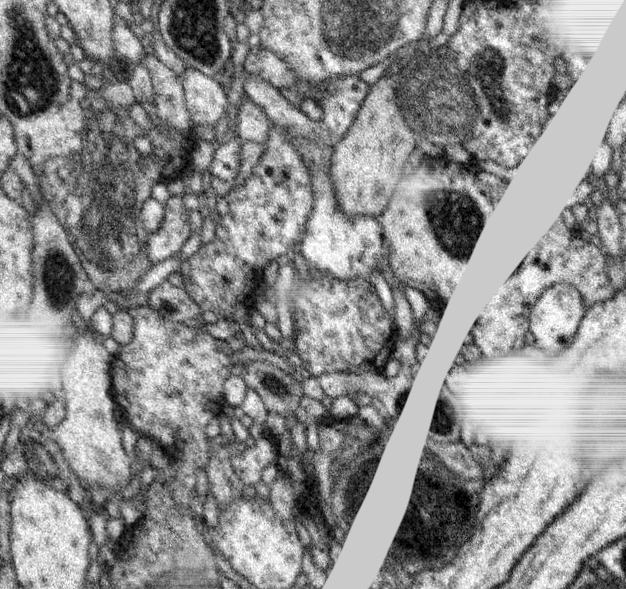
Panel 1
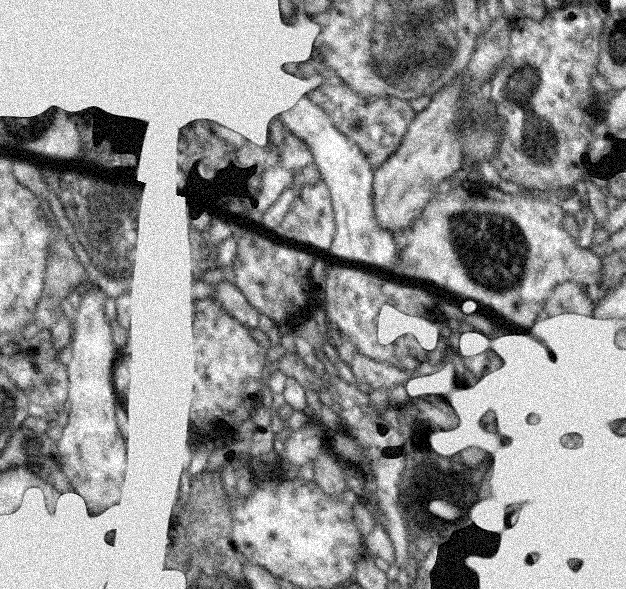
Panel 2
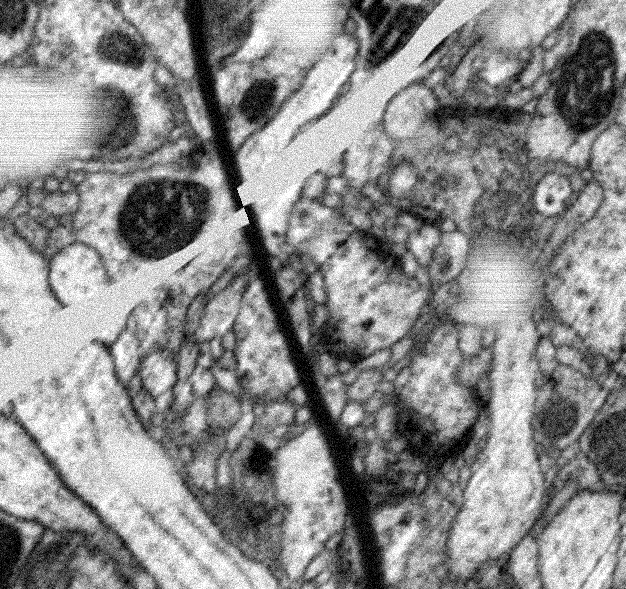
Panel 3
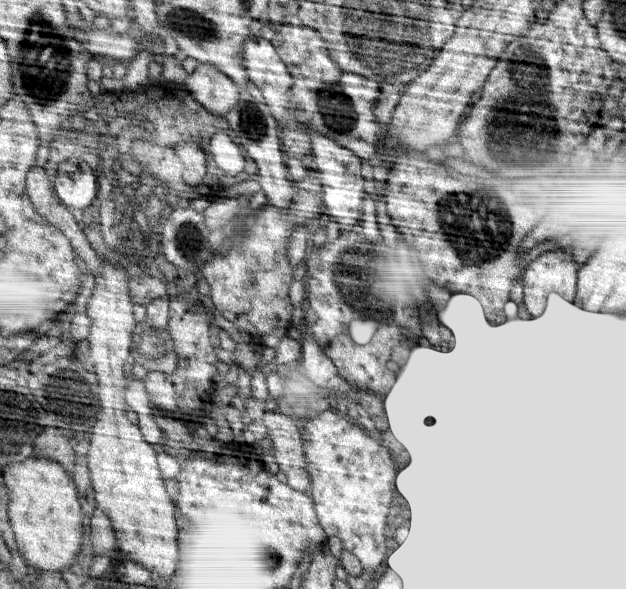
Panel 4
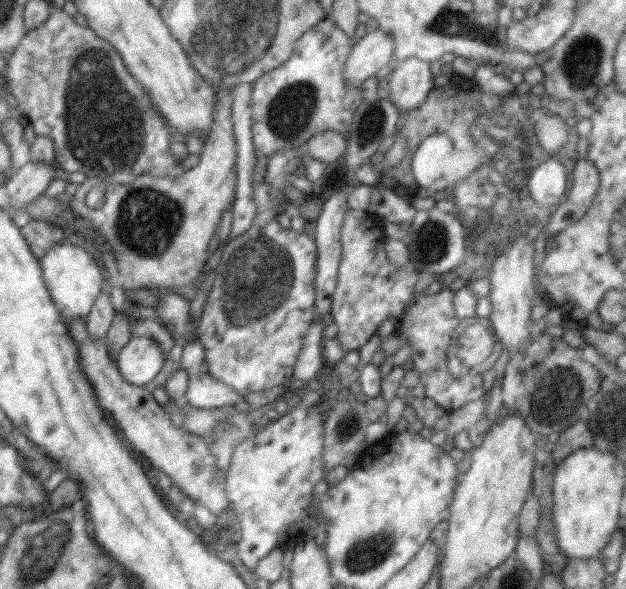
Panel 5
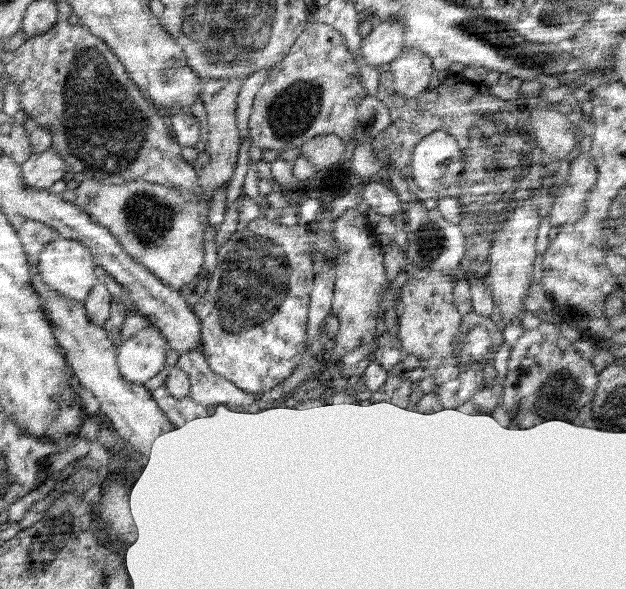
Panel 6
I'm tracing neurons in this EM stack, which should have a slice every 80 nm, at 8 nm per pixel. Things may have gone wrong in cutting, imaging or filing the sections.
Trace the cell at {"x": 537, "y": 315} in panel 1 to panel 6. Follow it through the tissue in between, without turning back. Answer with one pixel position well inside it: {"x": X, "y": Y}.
{"x": 65, "y": 265}

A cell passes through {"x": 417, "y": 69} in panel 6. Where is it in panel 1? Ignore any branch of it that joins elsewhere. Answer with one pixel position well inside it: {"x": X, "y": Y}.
{"x": 205, "y": 100}

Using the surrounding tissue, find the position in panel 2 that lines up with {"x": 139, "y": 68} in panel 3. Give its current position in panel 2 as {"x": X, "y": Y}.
{"x": 510, "y": 100}

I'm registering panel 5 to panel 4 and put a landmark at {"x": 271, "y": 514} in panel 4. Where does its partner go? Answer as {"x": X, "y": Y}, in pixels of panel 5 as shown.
{"x": 354, "y": 514}

